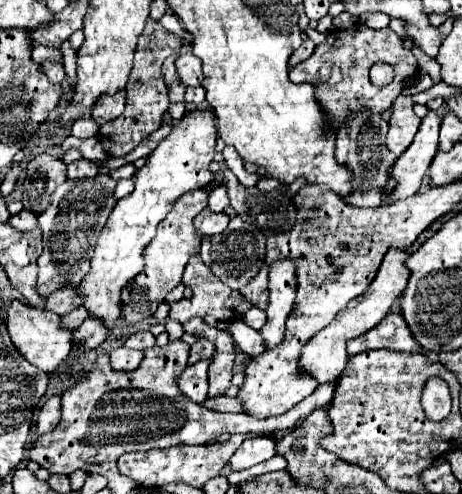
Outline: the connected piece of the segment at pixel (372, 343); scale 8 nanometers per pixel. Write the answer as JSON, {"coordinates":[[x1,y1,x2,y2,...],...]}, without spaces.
{"coordinates":[[387,314,383,318,383,322,379,322,373,330,365,332,361,338,347,342,349,356,365,352,365,350,375,350,375,348,391,348,391,350,399,350,399,352,419,352,419,354,425,354,427,358,439,362,437,354,423,352,421,346,417,346,405,320,401,318,401,314]]}

